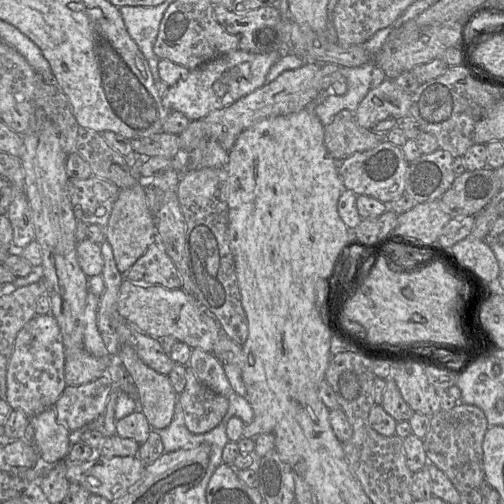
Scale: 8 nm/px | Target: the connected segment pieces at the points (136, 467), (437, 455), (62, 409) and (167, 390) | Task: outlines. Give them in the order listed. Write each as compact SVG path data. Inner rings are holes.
M96 454L82 463L67 460L66 477L79 483L91 494L112 502L126 494L142 475L145 464L138 456L106 457Z
M458 403L449 411L431 416L430 428L423 439L428 462L442 470L460 493L478 489L485 479L483 439L489 425L484 412L475 405Z
M107 374L86 384L67 385L54 406L58 418L71 432L97 420L106 410L112 387Z
M124 345L113 359L120 362L133 378L138 390L138 410L146 416L153 430L164 429L174 417L178 398L168 375L146 365L135 349Z

